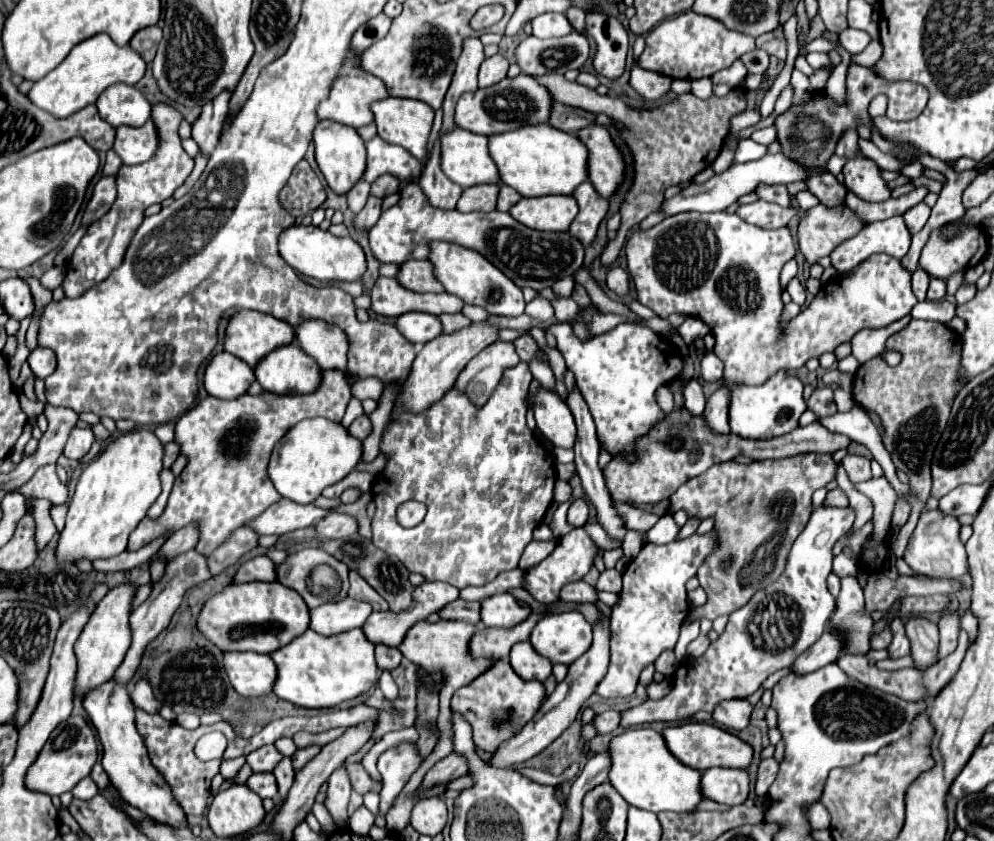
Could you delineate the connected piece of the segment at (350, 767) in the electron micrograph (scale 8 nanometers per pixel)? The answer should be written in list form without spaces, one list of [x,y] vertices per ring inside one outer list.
[[[345,762],[343,764],[351,776],[351,784],[353,784],[353,790],[359,792],[361,796],[367,794],[367,792],[379,792],[381,790],[381,784],[377,780],[373,780],[367,770],[361,766],[361,764],[349,764]]]

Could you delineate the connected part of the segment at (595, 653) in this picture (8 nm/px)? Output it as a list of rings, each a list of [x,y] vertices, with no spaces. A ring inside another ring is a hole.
[[[603,616],[603,622],[597,624],[597,626],[593,626],[593,646],[577,662],[573,662],[569,666],[567,678],[561,684],[557,684],[557,688],[555,688],[555,692],[551,696],[547,696],[547,702],[539,708],[539,712],[533,716],[533,720],[529,720],[523,726],[521,734],[515,734],[513,738],[509,738],[509,742],[503,742],[493,752],[493,756],[489,760],[489,766],[511,768],[515,764],[521,764],[521,762],[537,756],[541,750],[545,750],[575,720],[579,708],[595,692],[595,686],[605,676],[607,666],[609,666],[609,618]]]

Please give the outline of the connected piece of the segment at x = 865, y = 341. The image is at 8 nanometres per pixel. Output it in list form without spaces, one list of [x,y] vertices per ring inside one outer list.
[[[905,316],[905,318],[893,322],[893,324],[885,326],[885,328],[861,330],[861,332],[851,340],[851,344],[853,344],[853,356],[855,356],[861,364],[867,362],[869,358],[883,356],[890,366],[898,365],[901,361],[901,354],[897,351],[889,350],[889,348],[885,346],[885,342],[887,342],[887,338],[889,338],[891,334],[895,334],[895,332],[901,330],[901,328],[905,328],[905,326],[909,324],[909,320],[911,320],[911,316]]]

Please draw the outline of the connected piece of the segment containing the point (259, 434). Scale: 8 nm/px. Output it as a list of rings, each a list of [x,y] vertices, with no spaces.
[[[323,368],[321,386],[317,386],[313,394],[285,396],[261,392],[257,396],[243,394],[235,400],[219,400],[213,396],[199,400],[179,418],[175,428],[175,440],[189,462],[175,479],[177,482],[169,496],[169,504],[157,522],[149,518],[139,522],[137,530],[133,530],[129,536],[127,550],[139,550],[167,530],[175,532],[189,522],[199,520],[201,538],[197,542],[197,552],[207,556],[235,528],[241,528],[247,520],[253,520],[271,504],[281,500],[271,480],[267,478],[267,462],[275,442],[305,418],[323,416],[331,422],[341,422],[349,400],[351,392],[347,376],[341,370]]]

